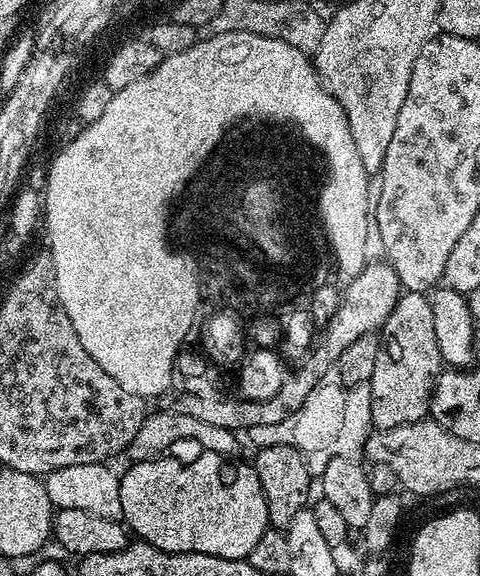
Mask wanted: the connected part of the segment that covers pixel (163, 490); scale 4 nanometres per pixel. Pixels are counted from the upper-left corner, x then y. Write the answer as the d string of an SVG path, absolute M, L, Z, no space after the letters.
M200 451L199 456L192 458L188 464L182 464L179 460L167 460L171 458L160 458L157 460L140 460L132 463L131 469L127 473L119 476L119 485L121 486L121 510L123 511L122 519L125 521L126 527L132 533L135 532L140 541L145 544L152 544L157 550L165 550L166 552L196 552L197 554L213 554L217 558L229 558L230 560L245 560L250 557L253 546L257 546L261 534L265 534L268 530L267 523L267 507L265 506L265 498L261 490L261 482L257 478L254 467L250 463L242 464L239 458L222 456L216 452Z

